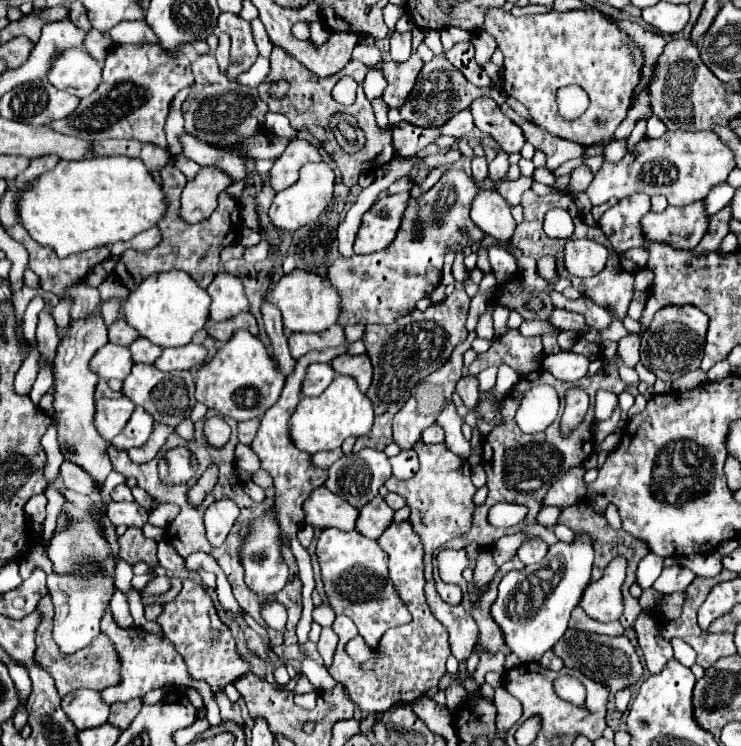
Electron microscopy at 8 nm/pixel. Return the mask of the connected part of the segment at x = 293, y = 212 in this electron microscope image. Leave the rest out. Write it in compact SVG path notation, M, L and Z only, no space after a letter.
M313 163L313 165L303 165L303 169L299 171L299 181L277 193L273 197L273 203L267 211L271 223L279 229L279 231L295 231L307 223L313 223L319 219L319 215L327 209L327 205L333 199L333 183L335 183L335 175L333 169L327 163Z

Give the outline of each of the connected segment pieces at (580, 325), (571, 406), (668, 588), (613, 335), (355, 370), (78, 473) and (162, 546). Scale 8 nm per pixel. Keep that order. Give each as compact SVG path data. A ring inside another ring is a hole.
M555 309L549 317L559 329L569 329L569 331L581 331L585 329L585 319L581 314L565 311L565 309Z
M569 389L567 391L565 411L561 417L563 433L569 433L571 427L575 427L575 425L579 425L579 421L583 421L587 407L589 407L589 397L587 397L587 393L583 393L583 389Z
M673 565L673 567L663 569L659 579L653 583L653 587L659 593L669 595L669 593L675 593L675 591L685 591L693 579L695 579L693 571L689 571L687 567L681 567L681 565Z
M611 313L611 323L609 323L609 327L603 329L603 331L599 331L601 339L609 339L609 341L619 341L619 339L623 339L627 333L629 333L629 331L623 327L621 319L617 319L613 313Z
M339 355L331 361L331 367L339 375L349 375L357 381L357 387L365 393L371 385L373 367L367 355Z
M63 461L59 473L61 473L63 485L67 489L73 489L73 491L85 493L85 495L95 495L95 485L91 485L91 477L87 477L87 473L83 473L83 469L79 469L77 465Z
M167 540L158 543L157 559L159 565L166 570L185 570L185 561L181 557L173 545Z

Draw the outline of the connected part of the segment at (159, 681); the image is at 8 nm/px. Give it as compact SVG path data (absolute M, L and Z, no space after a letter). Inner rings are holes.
M107 609L103 619L101 619L101 631L105 631L105 635L109 637L109 641L113 643L115 651L117 651L117 657L121 661L121 681L117 685L111 685L107 689L101 691L101 699L107 703L107 705L113 705L113 703L127 703L135 697L143 697L147 691L151 689L159 689L163 687L165 683L175 683L175 685L193 685L195 689L199 689L203 701L205 701L205 709L211 711L211 715L207 715L207 721L209 725L219 725L221 723L221 717L219 717L219 707L215 703L215 699L211 697L211 691L207 689L207 685L203 685L201 681L191 681L187 677L187 669L185 669L185 663L181 659L181 655L173 649L171 641L167 641L165 637L155 637L143 629L137 629L137 627L129 627L129 629L121 629L115 621L113 621L113 615L111 611Z

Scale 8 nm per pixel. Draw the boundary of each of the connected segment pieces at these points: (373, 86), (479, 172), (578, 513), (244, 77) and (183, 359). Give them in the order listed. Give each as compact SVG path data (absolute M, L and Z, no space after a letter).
M373 67L369 69L367 77L365 77L365 95L369 101L381 97L381 85L379 85L379 73L373 73Z
M473 157L471 169L473 169L475 185L481 185L485 181L485 177L487 177L487 161L485 161L485 157Z
M575 503L575 505L567 507L567 509L561 509L561 515L559 515L559 519L557 519L557 525L567 525L567 527L573 529L577 535L589 535L589 537L591 537L591 543L593 543L593 549L595 549L595 565L593 565L591 581L597 581L597 579L603 575L605 567L607 567L615 557L621 555L621 557L627 559L627 577L625 577L623 587L621 587L625 611L623 611L623 615L621 615L619 621L621 621L621 625L623 625L625 629L631 627L633 621L635 621L635 617L641 613L641 607L639 607L639 601L629 595L629 587L635 583L635 571L637 571L639 561L649 553L647 545L643 545L643 541L635 541L635 537L627 537L627 533L625 533L623 529L621 529L621 531L611 529L609 523L607 523L607 519L605 519L603 515L597 515L597 513L595 513L589 505L585 505L585 503Z
M253 65L253 69L241 73L235 81L239 85L249 85L249 87L257 87L269 73L269 65Z
M183 345L179 349L163 349L161 357L153 363L159 371L179 371L179 369L193 369L203 365L205 361L205 347L203 345Z

